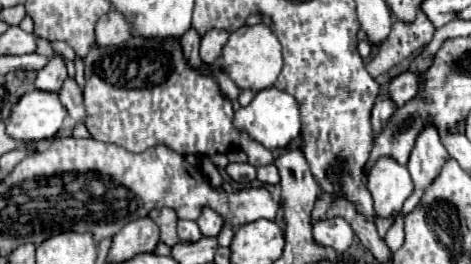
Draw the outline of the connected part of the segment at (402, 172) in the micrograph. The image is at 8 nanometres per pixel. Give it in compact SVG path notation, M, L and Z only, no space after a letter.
M379 157L369 169L369 193L375 201L379 217L389 217L401 211L405 199L413 193L409 169L391 157Z

